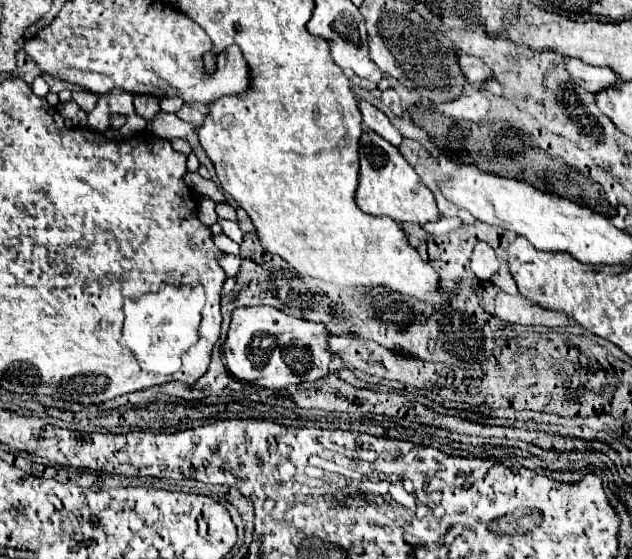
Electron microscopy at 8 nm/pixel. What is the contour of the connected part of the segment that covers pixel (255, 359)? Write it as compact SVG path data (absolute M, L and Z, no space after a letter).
M270 306L236 308L228 338L222 344L228 372L260 388L280 390L306 380L318 380L328 374L332 354L328 352L328 332L324 324L298 320Z

